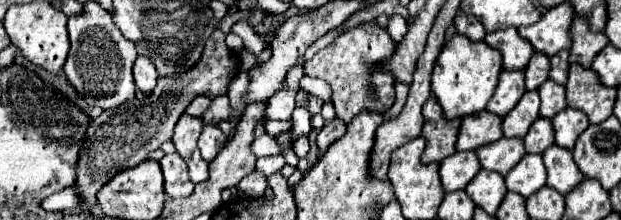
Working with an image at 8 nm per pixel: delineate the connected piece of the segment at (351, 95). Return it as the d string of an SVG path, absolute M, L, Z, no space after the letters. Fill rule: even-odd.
M376 22L360 24L336 38L328 48L320 50L312 60L304 62L304 74L322 78L332 88L332 104L336 108L336 116L342 118L346 124L352 122L356 114L362 110L376 110L386 112L394 104L394 80L384 72L378 72L374 64L386 60L394 54L394 42L384 26Z

